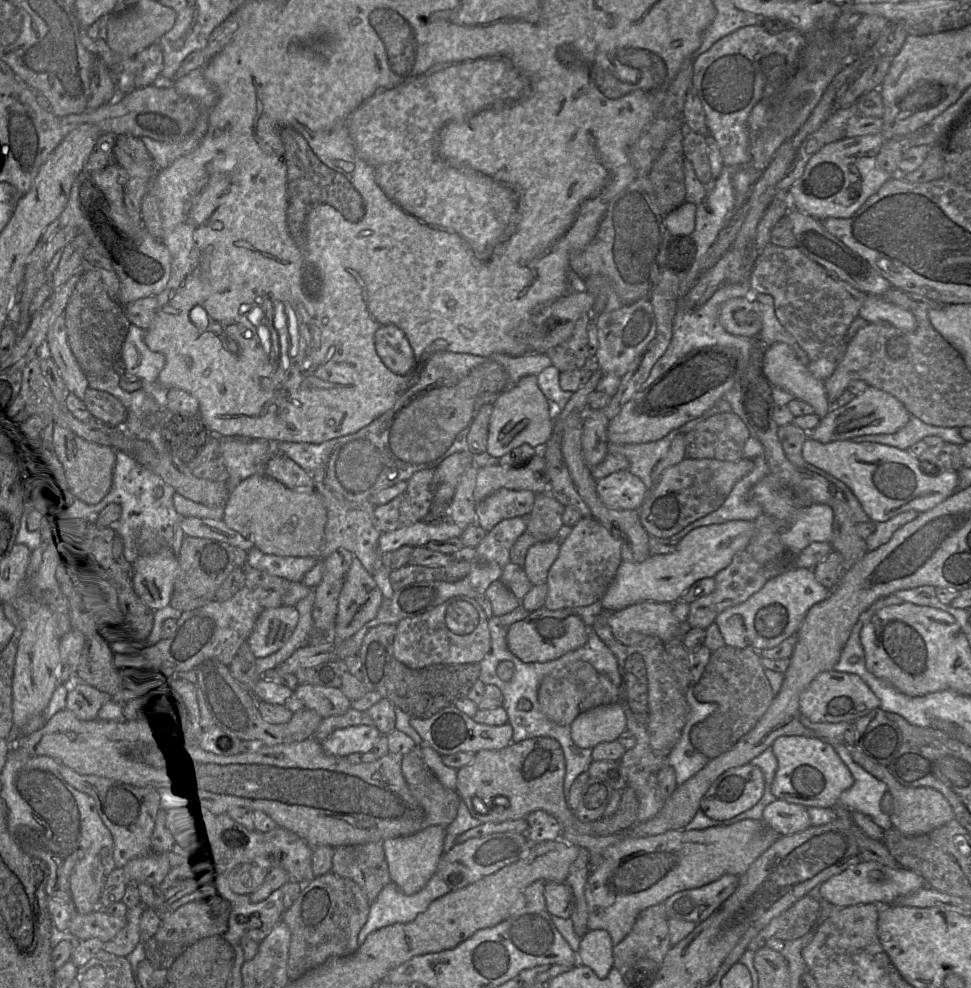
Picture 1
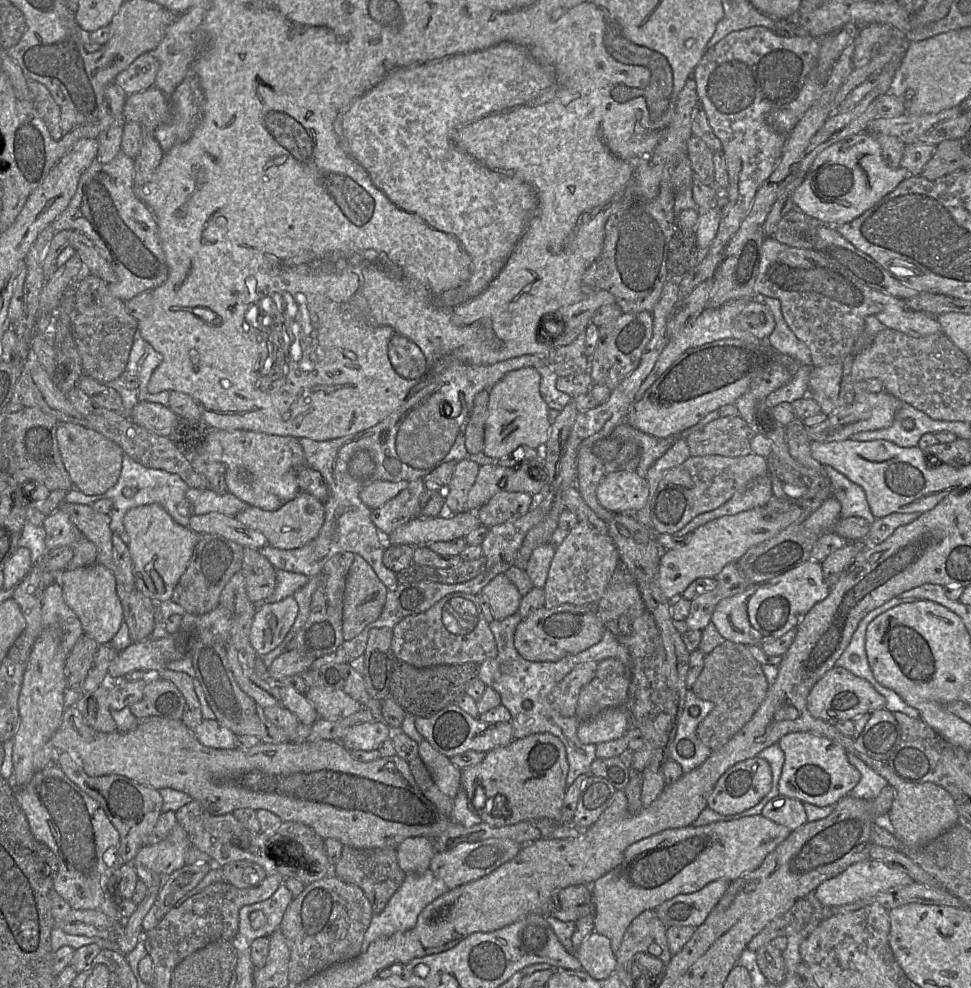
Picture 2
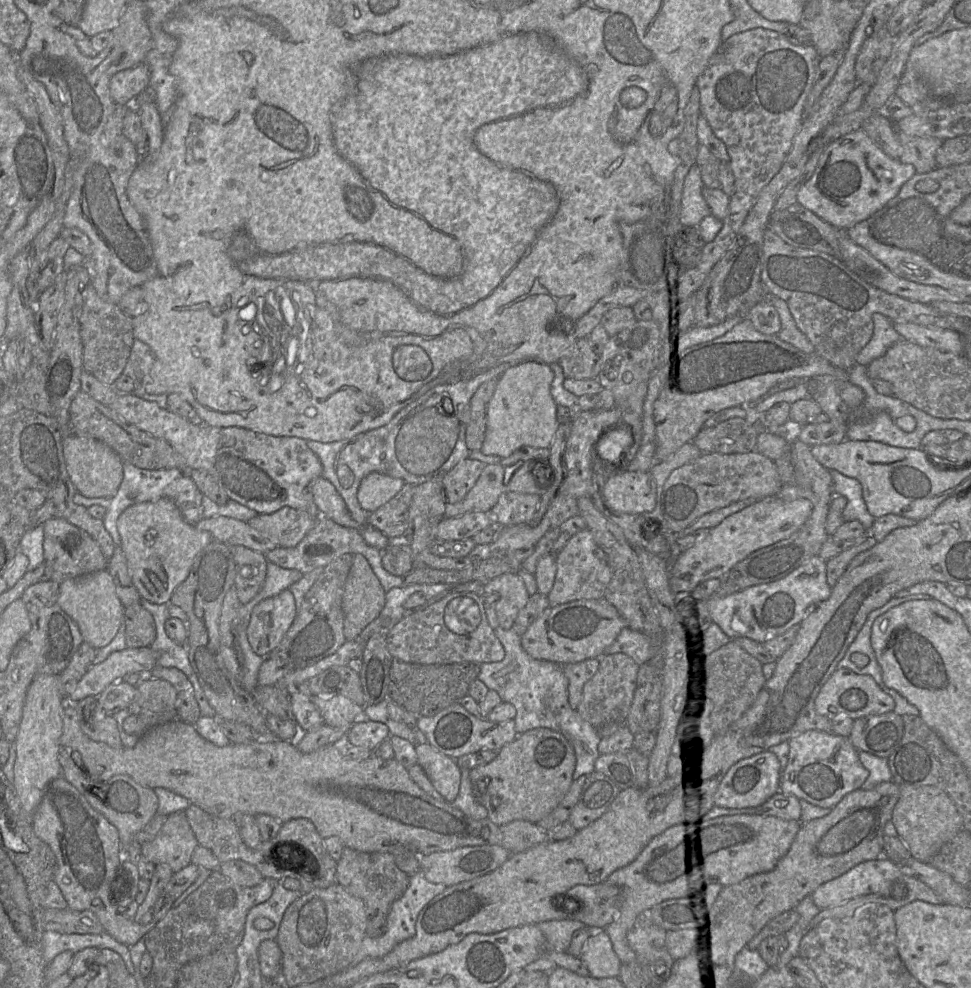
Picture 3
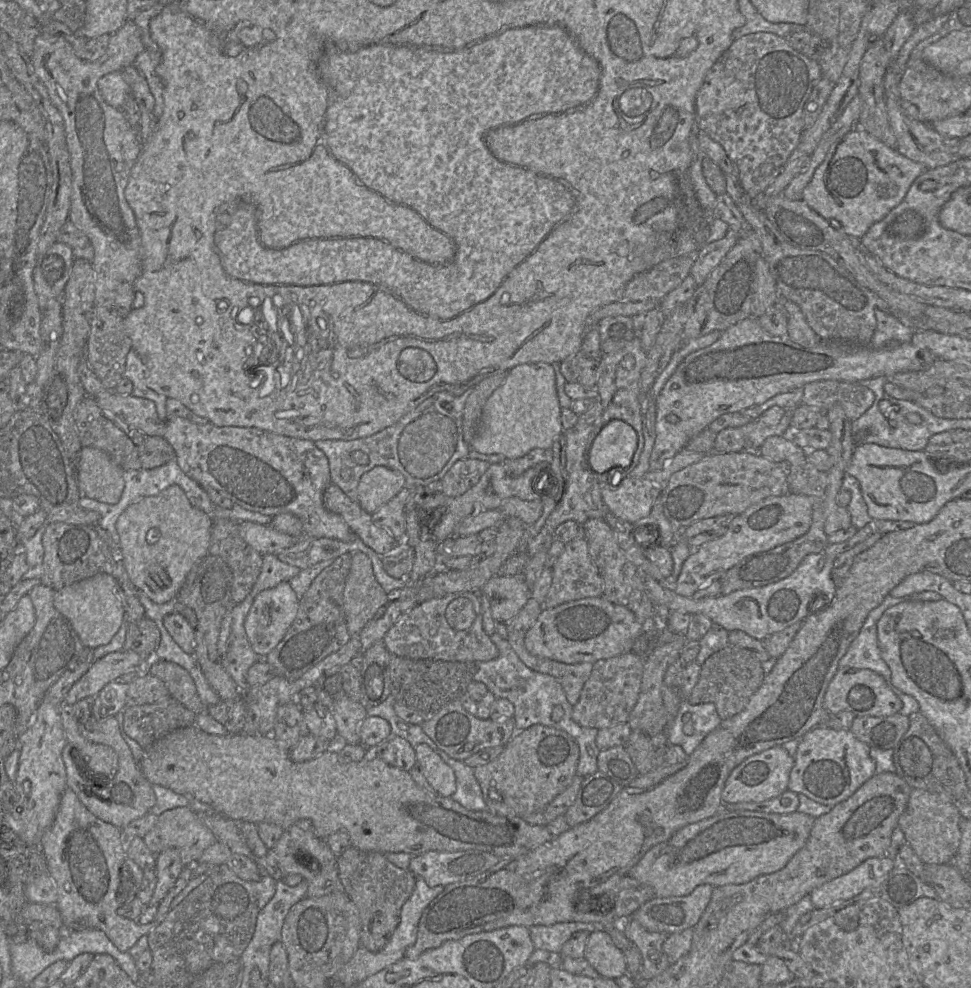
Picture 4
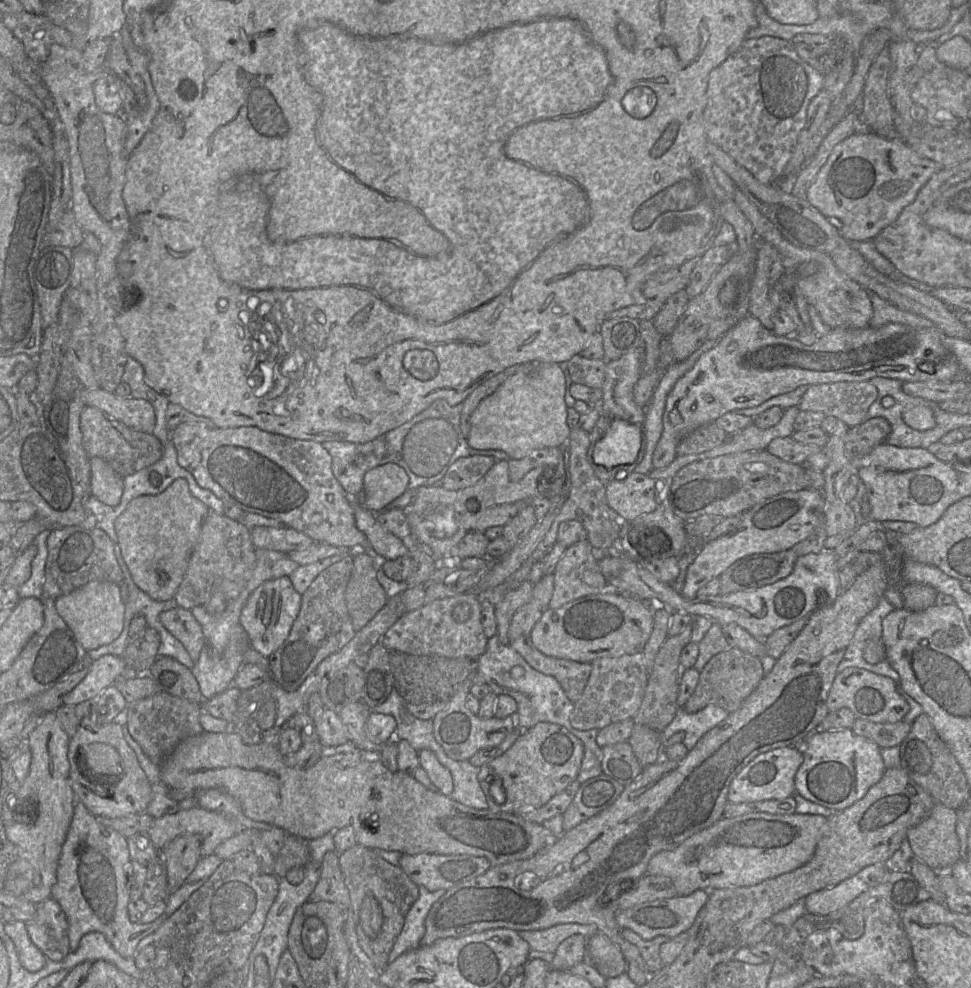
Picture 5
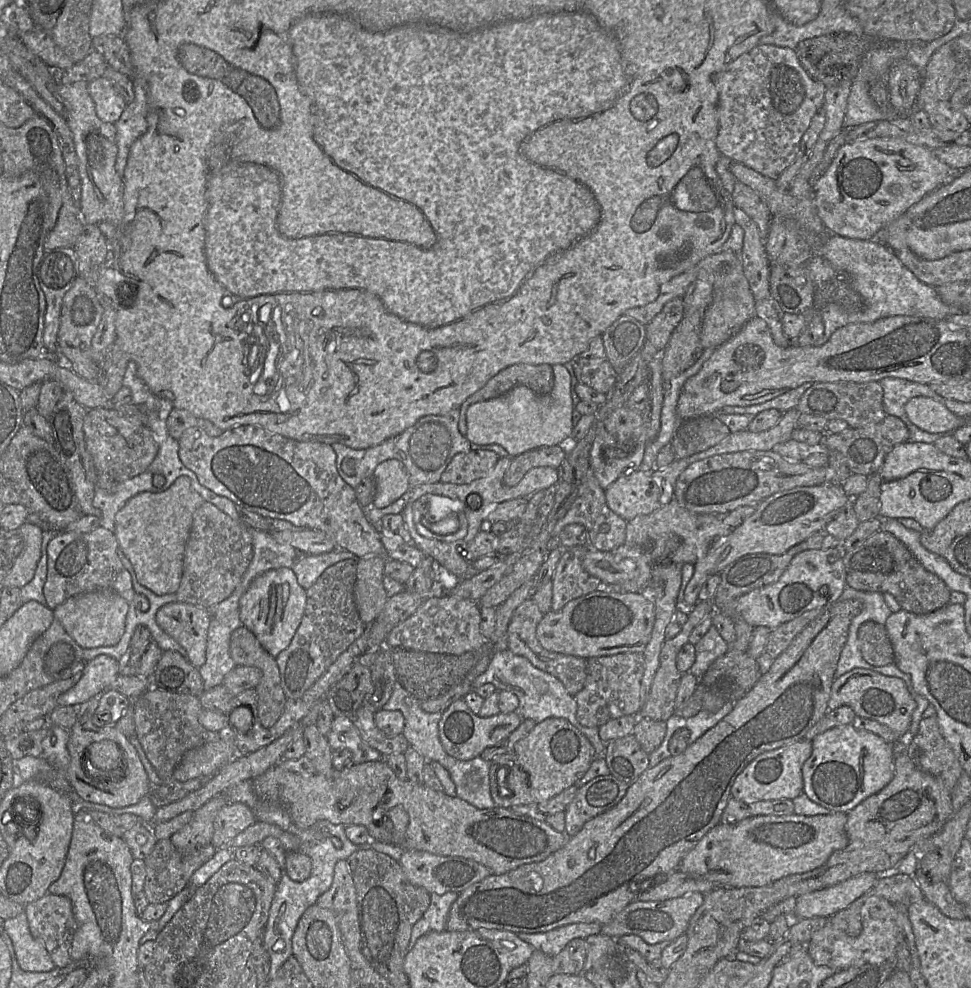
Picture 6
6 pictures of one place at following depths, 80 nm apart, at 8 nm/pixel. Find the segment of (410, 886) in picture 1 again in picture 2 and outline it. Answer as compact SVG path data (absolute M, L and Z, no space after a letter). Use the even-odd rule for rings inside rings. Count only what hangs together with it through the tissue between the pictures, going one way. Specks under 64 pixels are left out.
M423 836L406 838L393 848L396 863L407 874L422 874L429 870L435 850L428 838Z

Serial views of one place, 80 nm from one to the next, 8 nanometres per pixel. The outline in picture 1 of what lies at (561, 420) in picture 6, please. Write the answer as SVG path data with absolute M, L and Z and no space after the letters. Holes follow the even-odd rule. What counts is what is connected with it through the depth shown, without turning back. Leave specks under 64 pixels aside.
M527 375L491 404L485 451L498 459L521 444L541 449L552 433L553 422L549 416L548 400L538 387L537 377Z

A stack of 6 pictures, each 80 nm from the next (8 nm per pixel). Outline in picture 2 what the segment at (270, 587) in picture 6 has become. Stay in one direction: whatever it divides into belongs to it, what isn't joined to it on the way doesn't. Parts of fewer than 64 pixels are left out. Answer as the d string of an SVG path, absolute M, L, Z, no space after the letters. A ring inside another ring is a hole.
M293 596L255 606L249 640L258 656L269 653L284 641L297 614L298 605Z

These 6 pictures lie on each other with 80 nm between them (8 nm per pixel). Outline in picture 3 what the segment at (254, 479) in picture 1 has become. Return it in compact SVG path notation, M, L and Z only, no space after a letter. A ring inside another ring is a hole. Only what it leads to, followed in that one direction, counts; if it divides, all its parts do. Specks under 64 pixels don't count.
M286 506L271 514L257 514L247 522L277 547L290 548L315 526L316 518L304 510Z

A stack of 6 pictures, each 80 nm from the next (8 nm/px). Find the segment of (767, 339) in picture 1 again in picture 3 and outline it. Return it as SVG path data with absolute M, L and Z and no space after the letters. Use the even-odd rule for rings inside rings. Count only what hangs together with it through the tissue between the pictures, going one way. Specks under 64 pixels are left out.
M767 294L764 301L769 302L779 314L781 329L777 334L778 338L807 354L814 353L814 346L797 327L787 303L778 297L769 296Z

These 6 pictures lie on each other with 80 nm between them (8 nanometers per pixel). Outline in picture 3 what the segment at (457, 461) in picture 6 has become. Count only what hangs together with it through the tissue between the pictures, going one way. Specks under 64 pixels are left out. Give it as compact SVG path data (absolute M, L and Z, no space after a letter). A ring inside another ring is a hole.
M466 458L456 464L443 476L444 495L448 503L458 503L465 498L467 493L474 487L483 469L486 467L483 462Z

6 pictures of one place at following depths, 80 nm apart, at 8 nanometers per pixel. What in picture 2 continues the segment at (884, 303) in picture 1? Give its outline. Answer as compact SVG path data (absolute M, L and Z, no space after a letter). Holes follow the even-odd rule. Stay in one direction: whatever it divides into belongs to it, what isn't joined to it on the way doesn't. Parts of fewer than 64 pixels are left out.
M904 309L901 312L880 312L876 318L886 326L914 338L941 332L936 316Z

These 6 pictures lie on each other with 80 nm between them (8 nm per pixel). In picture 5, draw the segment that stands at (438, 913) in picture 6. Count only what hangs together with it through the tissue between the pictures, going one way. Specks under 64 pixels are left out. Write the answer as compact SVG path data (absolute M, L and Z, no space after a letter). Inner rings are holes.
M424 886L418 887L419 897L406 915L403 928L389 953L389 963L395 961L400 955L420 946L426 930L426 917L433 904L447 891L446 889L429 891Z

